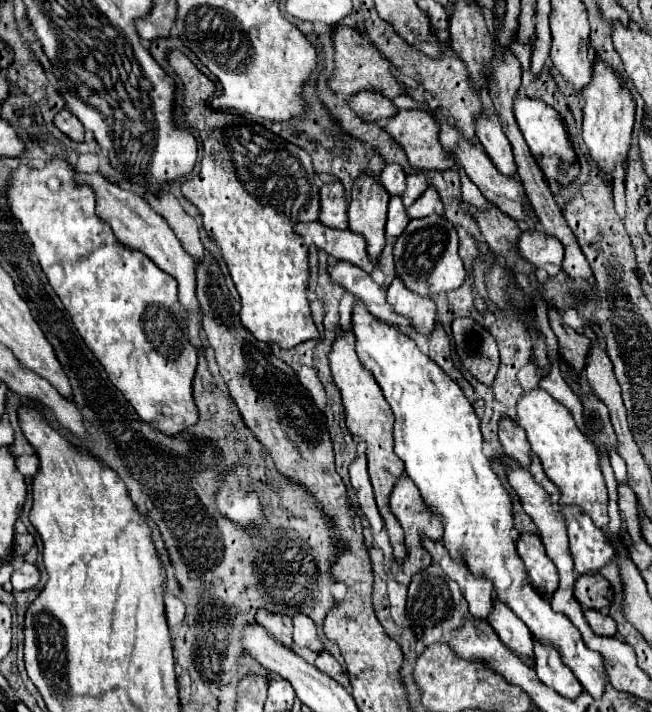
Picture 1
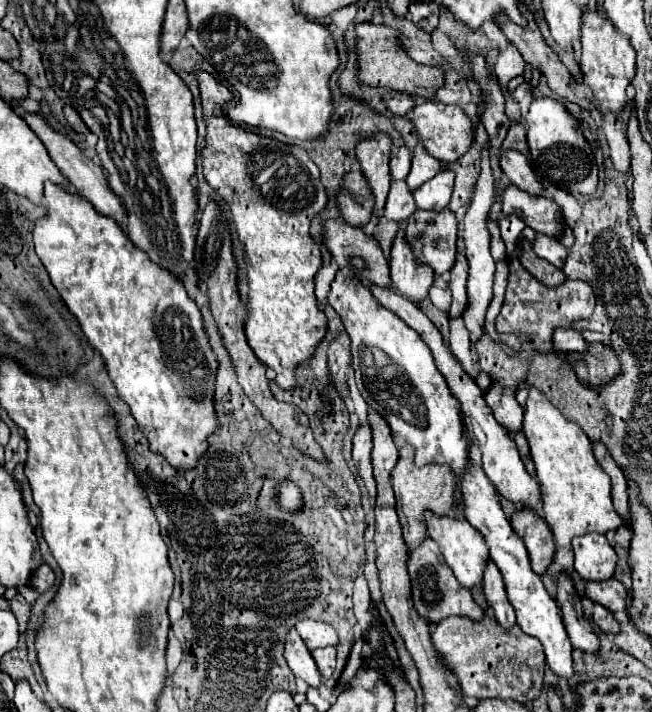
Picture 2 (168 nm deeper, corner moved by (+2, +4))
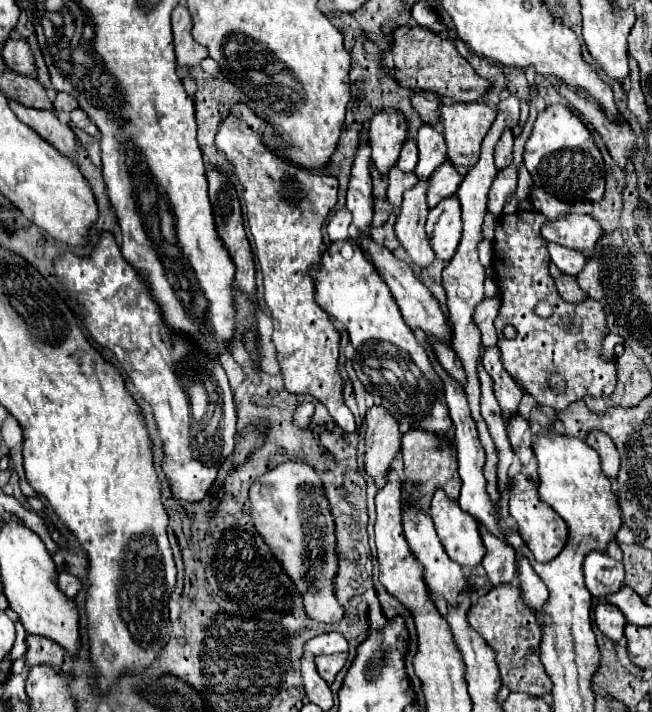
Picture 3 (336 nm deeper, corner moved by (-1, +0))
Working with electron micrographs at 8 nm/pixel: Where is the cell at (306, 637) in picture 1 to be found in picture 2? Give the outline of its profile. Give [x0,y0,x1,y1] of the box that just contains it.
[295,620,337,650]

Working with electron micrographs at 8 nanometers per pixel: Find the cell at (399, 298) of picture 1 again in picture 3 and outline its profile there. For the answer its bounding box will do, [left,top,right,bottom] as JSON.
[396,180,436,270]

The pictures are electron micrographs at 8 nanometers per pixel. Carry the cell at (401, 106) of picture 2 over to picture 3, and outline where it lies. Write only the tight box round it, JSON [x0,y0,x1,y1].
[412,92,442,126]

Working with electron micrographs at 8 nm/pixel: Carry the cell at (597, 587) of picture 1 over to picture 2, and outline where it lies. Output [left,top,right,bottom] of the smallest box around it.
[585,578,627,612]

